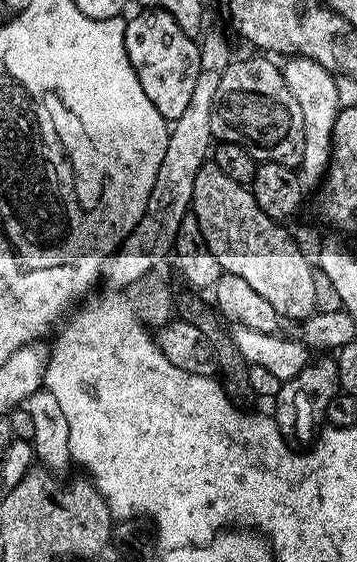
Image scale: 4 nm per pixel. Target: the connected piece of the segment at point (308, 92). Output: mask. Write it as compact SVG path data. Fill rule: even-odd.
M292 56L288 65L282 66L285 83L293 91L293 97L301 106L301 115L305 123L305 143L303 157L297 169L308 186L318 186L326 178L327 167L331 163L331 136L335 120L341 108L339 104L339 81L336 74L330 73L321 63L308 57Z

